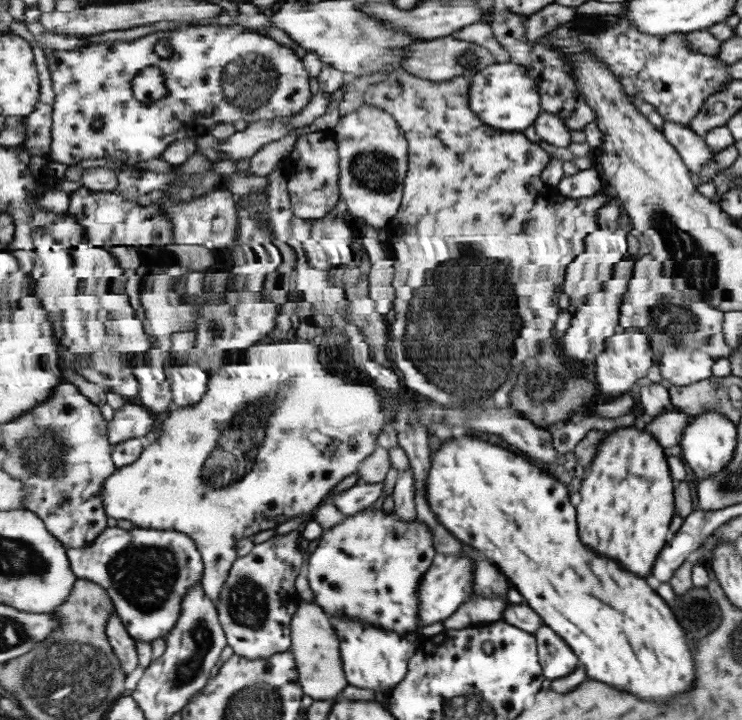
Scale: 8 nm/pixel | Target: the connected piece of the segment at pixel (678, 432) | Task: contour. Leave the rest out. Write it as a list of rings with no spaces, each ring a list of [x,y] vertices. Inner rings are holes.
[[[670,409],[654,416],[644,427],[645,430],[660,443],[661,448],[671,448],[679,444],[684,428],[688,425],[688,415]]]

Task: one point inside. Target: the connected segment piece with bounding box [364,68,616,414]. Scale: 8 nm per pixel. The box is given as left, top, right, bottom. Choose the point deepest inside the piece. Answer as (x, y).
(475, 204)

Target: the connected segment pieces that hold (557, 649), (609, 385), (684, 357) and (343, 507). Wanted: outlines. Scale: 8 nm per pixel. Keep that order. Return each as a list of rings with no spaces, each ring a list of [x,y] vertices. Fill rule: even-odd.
[[[543,626],[536,632],[538,640],[540,662],[544,668],[544,675],[550,680],[563,678],[579,666],[577,654],[549,626]]]
[[[636,328],[621,329],[606,340],[606,349],[596,358],[593,368],[593,378],[601,392],[601,401],[615,400],[623,396],[635,384],[637,378],[643,378],[647,374],[647,368],[653,364],[649,345],[647,334]]]
[[[673,349],[658,360],[659,376],[663,384],[686,386],[711,376],[711,359],[703,350]]]
[[[362,481],[349,490],[338,492],[333,496],[333,503],[344,515],[353,516],[361,510],[371,508],[377,500],[381,500],[381,496],[385,496],[385,484],[369,484]]]

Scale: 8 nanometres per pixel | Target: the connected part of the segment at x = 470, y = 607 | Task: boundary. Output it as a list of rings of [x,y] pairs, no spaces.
[[[477,595],[471,601],[463,603],[456,615],[444,621],[446,629],[465,629],[480,624],[503,620],[503,612],[509,606],[507,599],[491,599]]]

